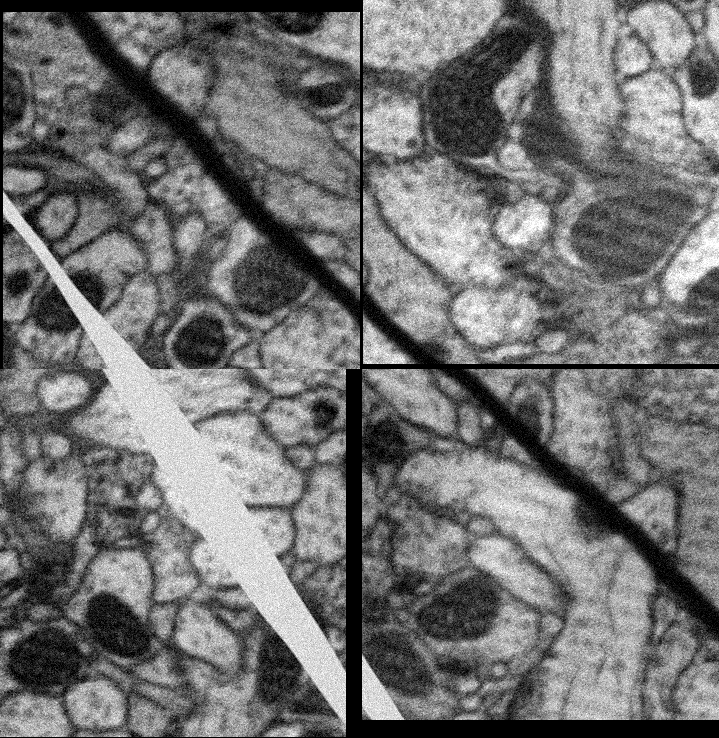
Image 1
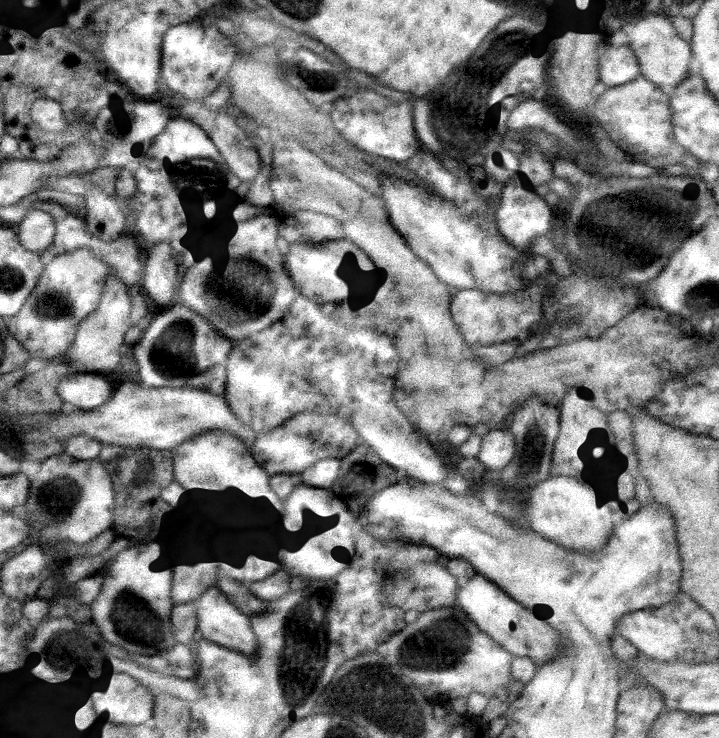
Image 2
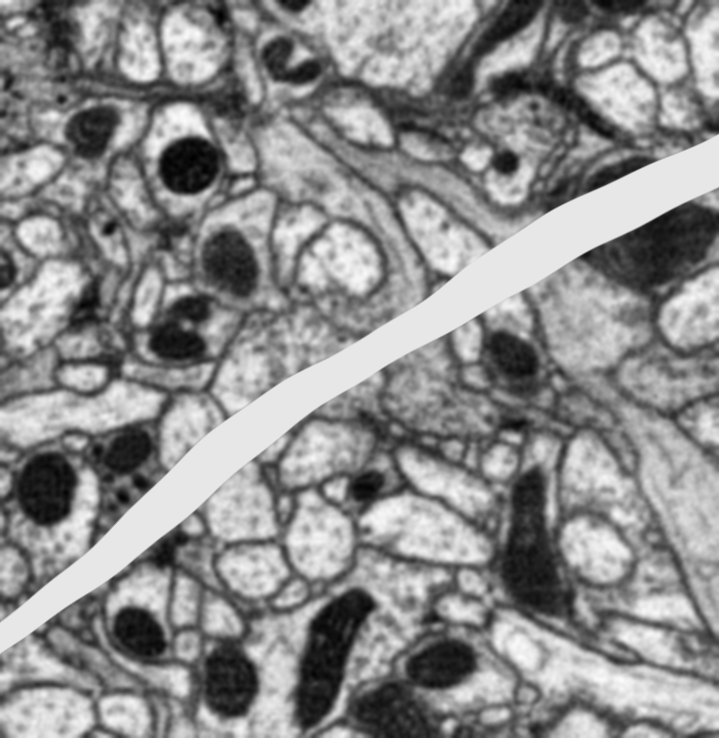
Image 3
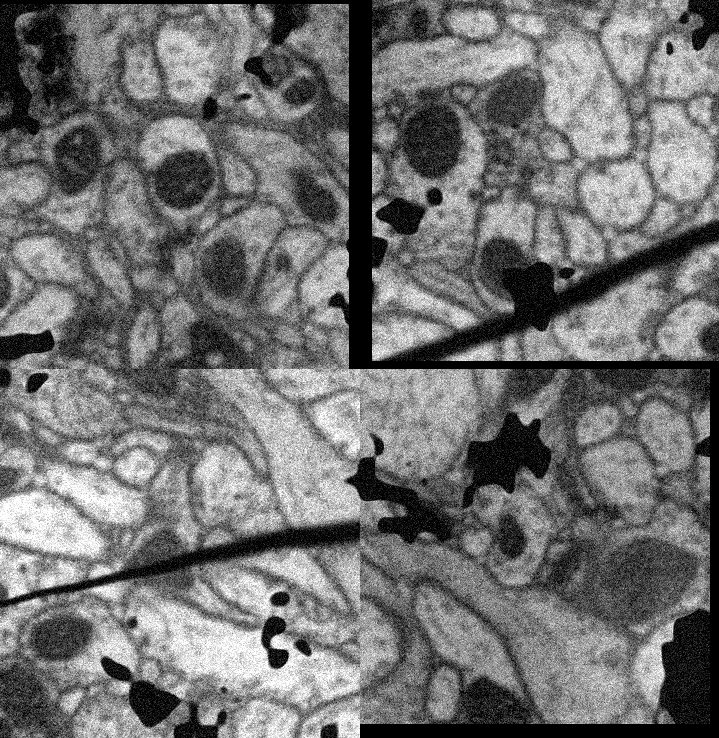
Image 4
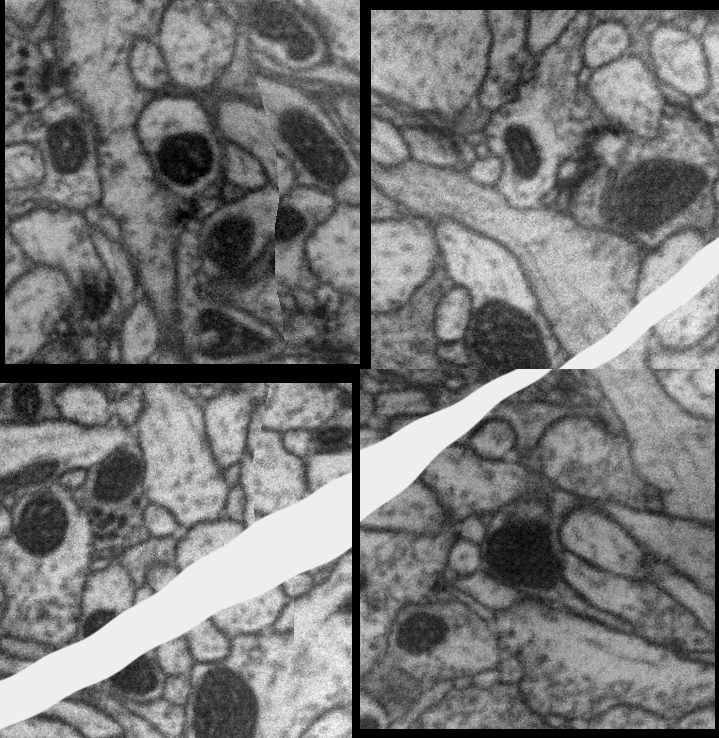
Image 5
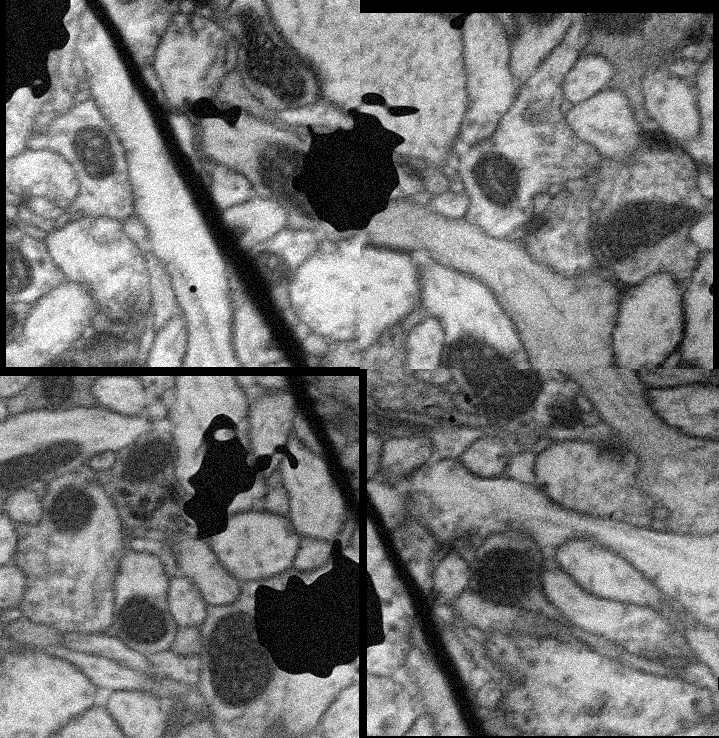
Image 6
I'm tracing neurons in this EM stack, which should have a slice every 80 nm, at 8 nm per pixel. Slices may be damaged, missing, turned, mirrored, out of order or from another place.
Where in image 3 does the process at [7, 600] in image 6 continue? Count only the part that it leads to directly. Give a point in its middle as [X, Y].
[6, 570]

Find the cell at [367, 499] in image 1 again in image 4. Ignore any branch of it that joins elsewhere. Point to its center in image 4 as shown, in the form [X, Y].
[682, 159]

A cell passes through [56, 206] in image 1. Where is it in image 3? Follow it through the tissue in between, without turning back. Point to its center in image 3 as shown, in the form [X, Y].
[42, 236]

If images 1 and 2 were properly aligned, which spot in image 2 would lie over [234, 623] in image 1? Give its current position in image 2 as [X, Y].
[259, 617]

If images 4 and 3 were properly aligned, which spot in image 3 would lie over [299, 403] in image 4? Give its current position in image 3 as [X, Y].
[668, 406]

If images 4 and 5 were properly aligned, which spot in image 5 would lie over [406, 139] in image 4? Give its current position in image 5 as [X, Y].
[16, 522]

